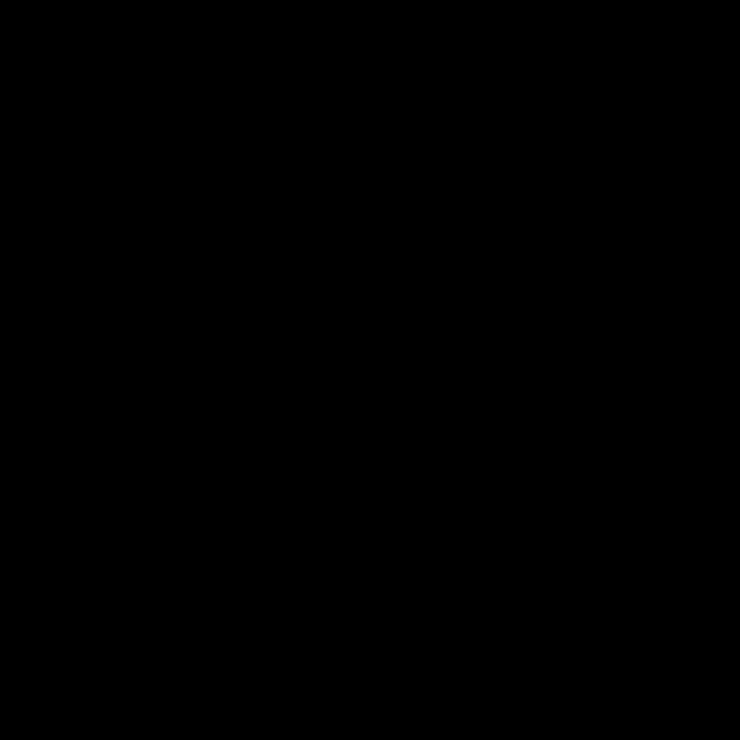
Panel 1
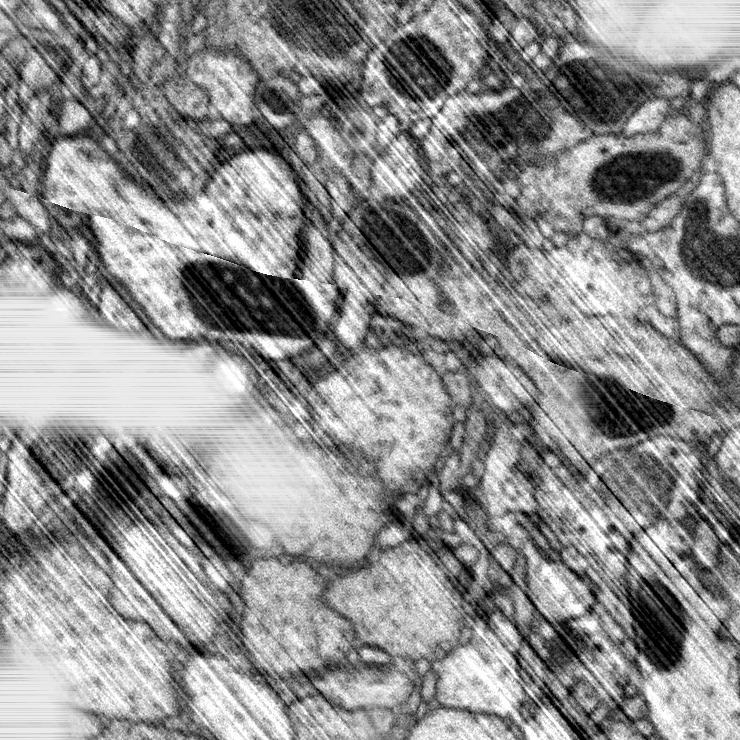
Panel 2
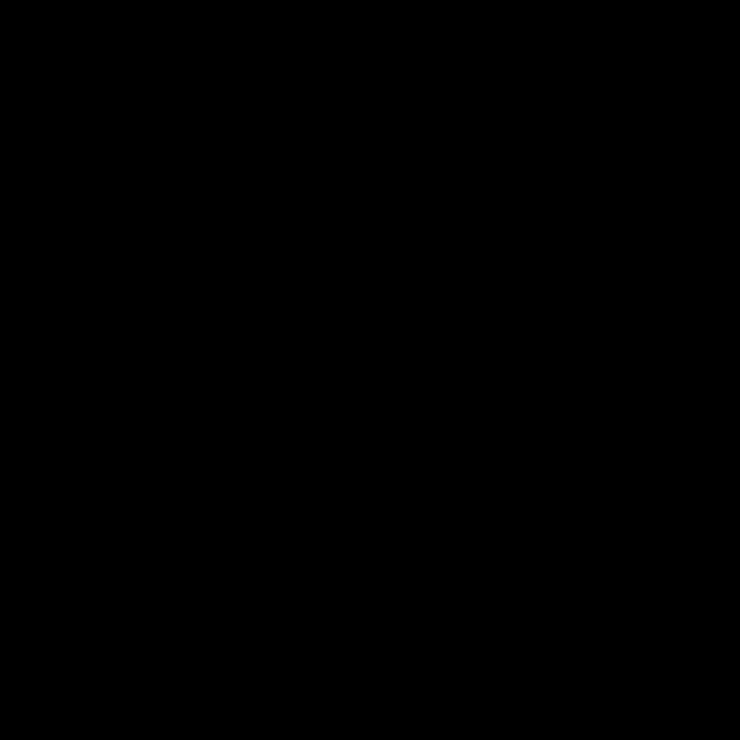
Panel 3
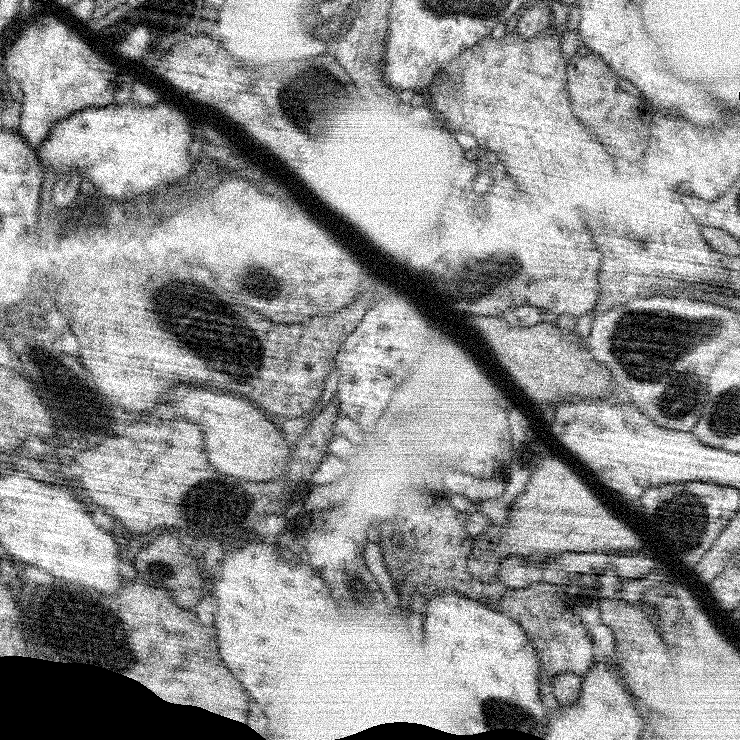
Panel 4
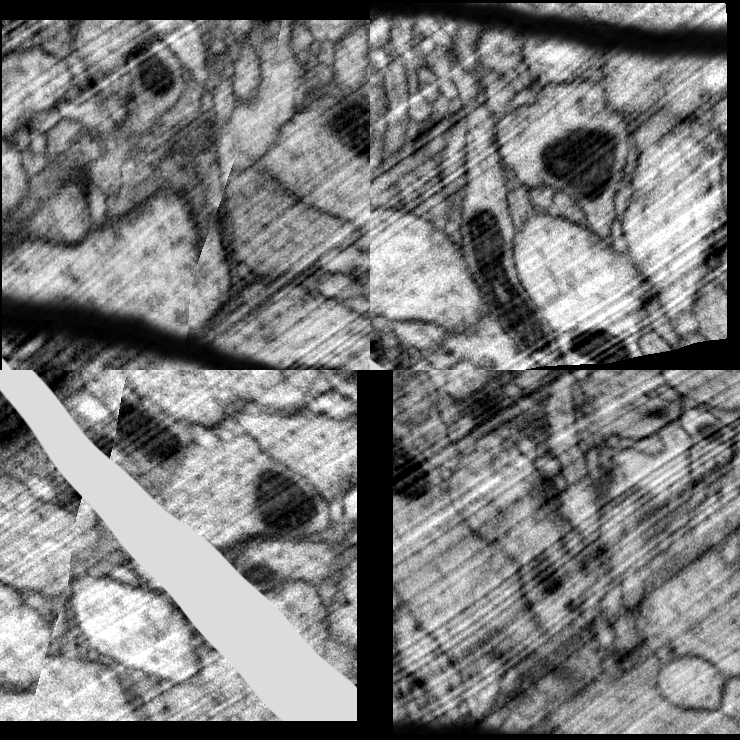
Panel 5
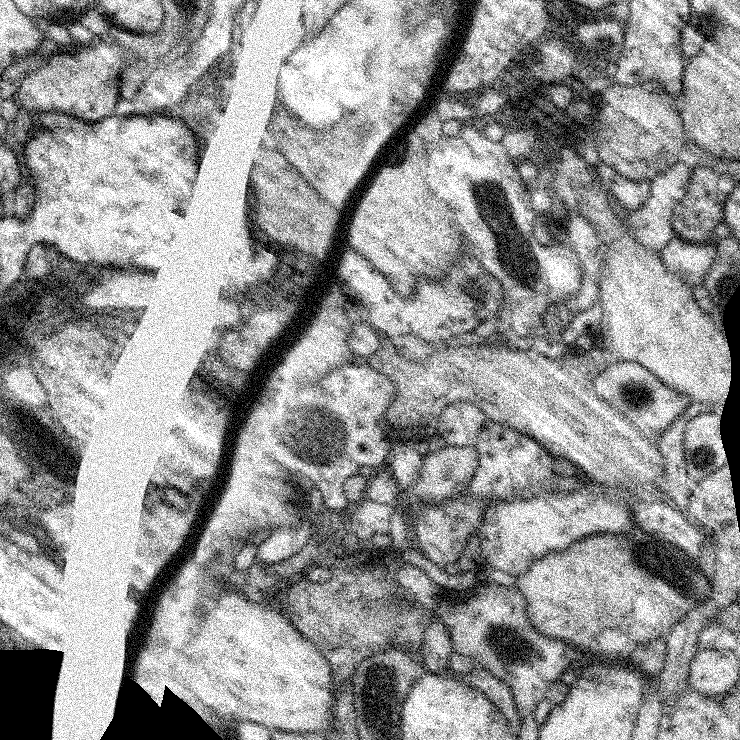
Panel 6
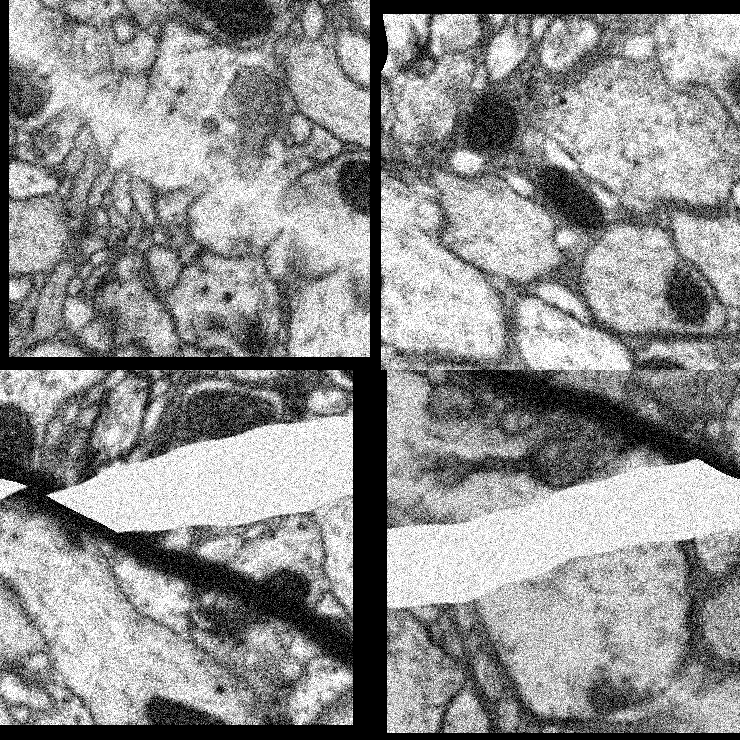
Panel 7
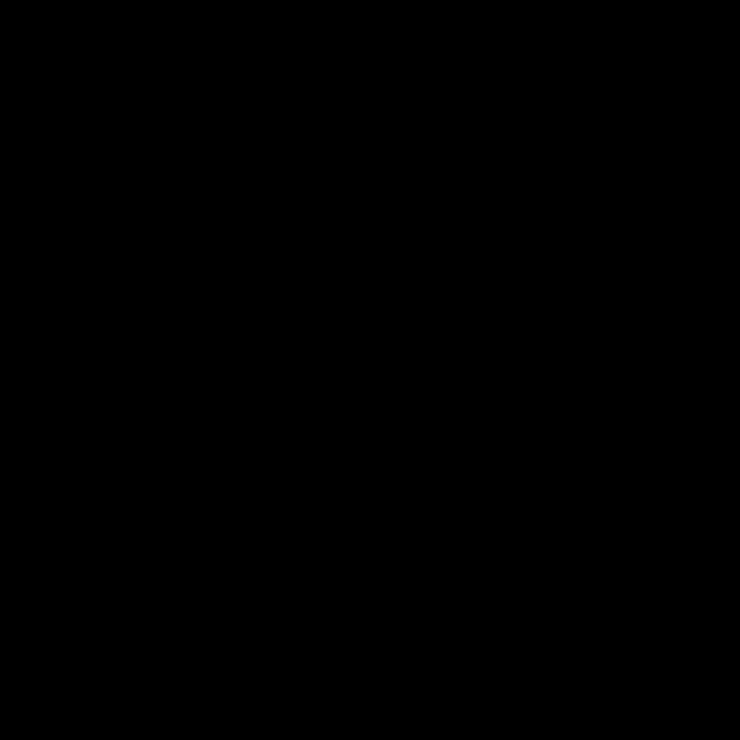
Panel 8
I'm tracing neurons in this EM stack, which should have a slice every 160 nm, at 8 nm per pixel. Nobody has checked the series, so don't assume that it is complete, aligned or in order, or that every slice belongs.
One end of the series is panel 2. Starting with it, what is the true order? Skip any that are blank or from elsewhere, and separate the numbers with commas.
2, 7, 5, 6, 4

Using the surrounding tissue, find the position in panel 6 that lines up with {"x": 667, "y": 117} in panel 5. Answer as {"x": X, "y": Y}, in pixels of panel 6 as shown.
{"x": 595, "y": 646}

